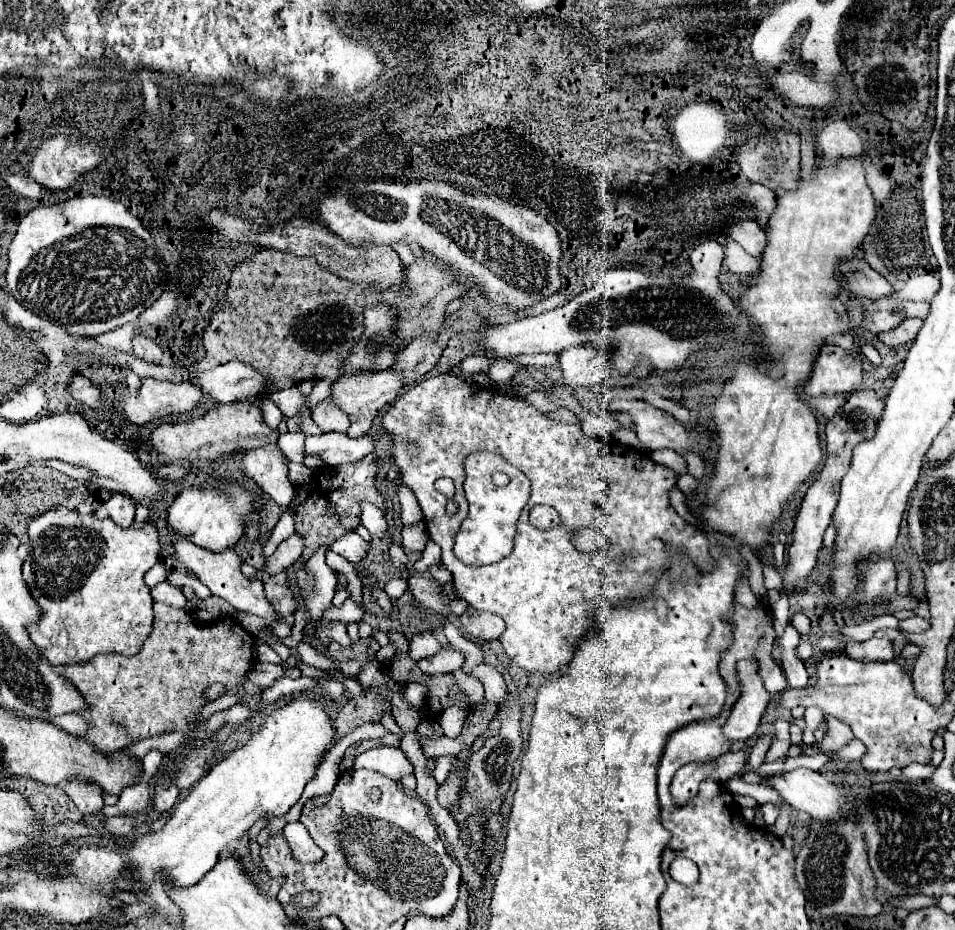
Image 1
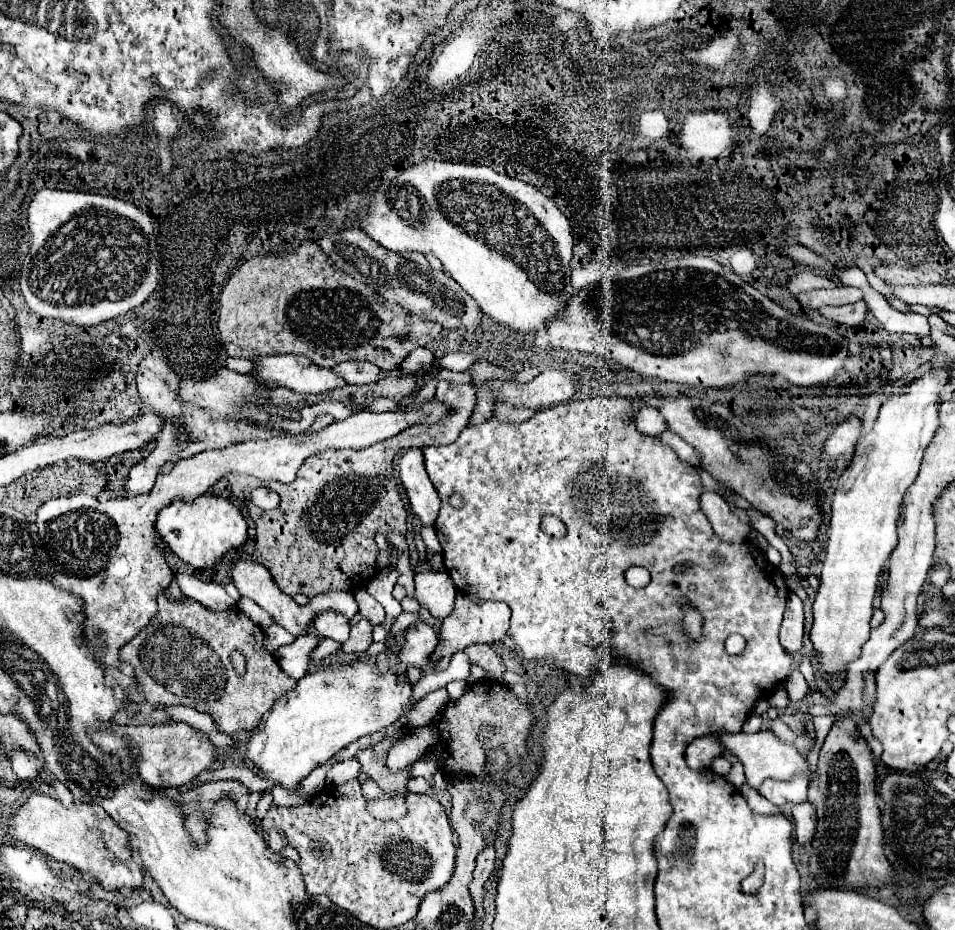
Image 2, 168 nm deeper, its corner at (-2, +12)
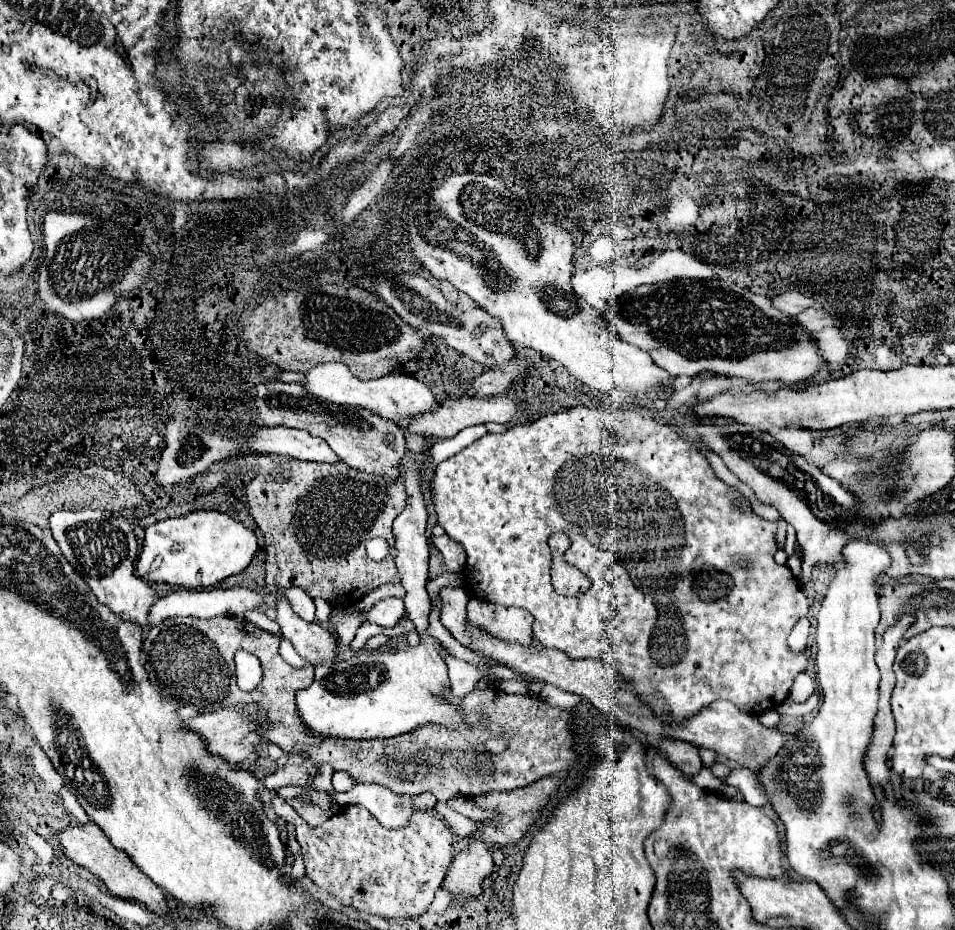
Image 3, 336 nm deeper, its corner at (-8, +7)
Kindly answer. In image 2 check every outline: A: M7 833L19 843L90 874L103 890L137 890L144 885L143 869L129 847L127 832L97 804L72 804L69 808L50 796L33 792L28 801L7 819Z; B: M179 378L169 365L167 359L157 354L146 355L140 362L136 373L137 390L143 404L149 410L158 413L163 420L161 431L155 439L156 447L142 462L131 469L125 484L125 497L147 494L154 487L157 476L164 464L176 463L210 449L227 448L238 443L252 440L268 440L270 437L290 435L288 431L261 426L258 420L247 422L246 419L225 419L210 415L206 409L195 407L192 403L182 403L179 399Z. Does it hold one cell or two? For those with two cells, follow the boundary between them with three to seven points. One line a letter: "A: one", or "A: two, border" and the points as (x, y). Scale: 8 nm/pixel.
A: one
B: one

